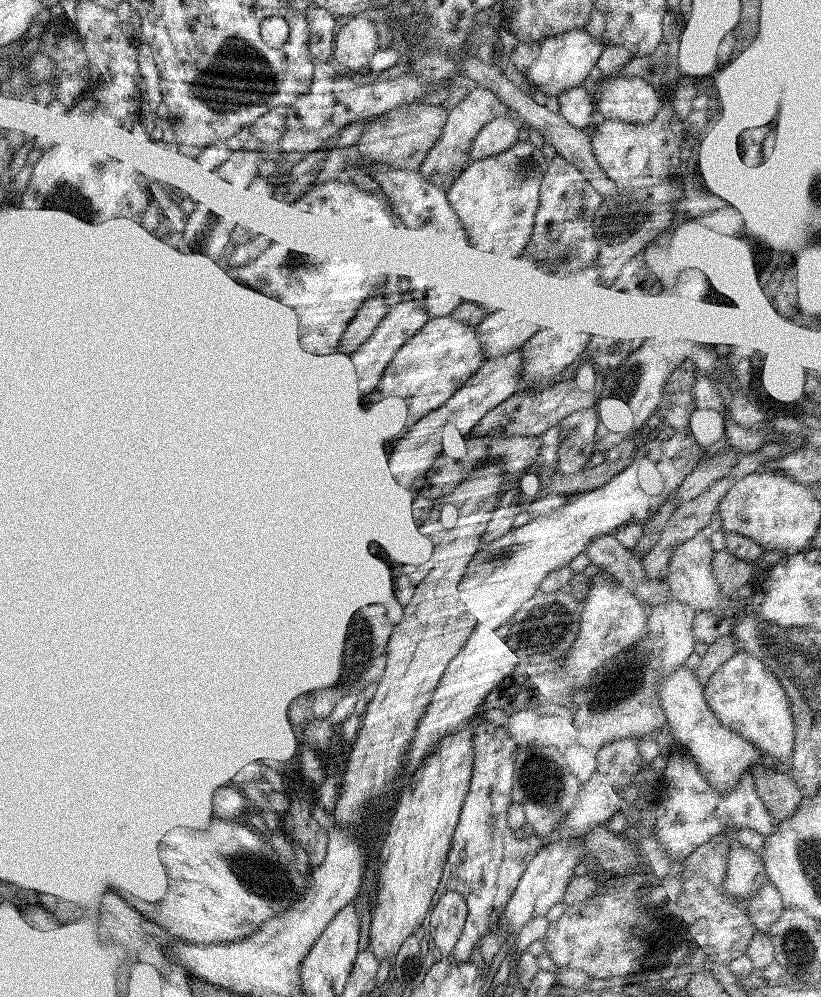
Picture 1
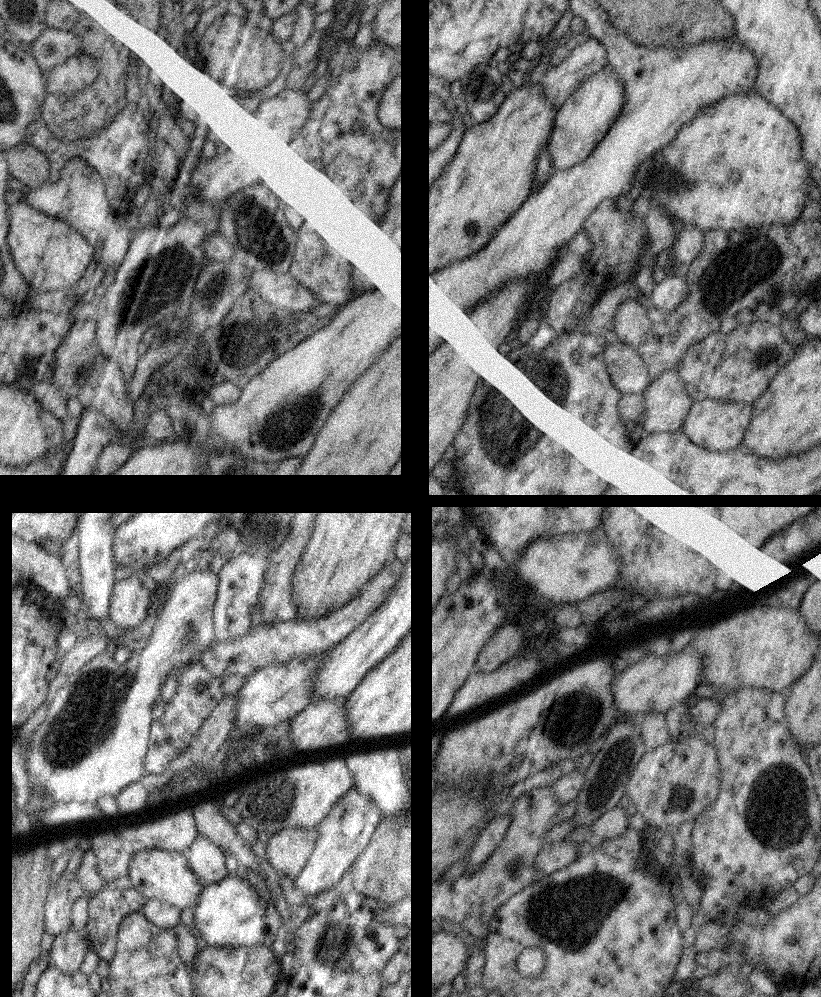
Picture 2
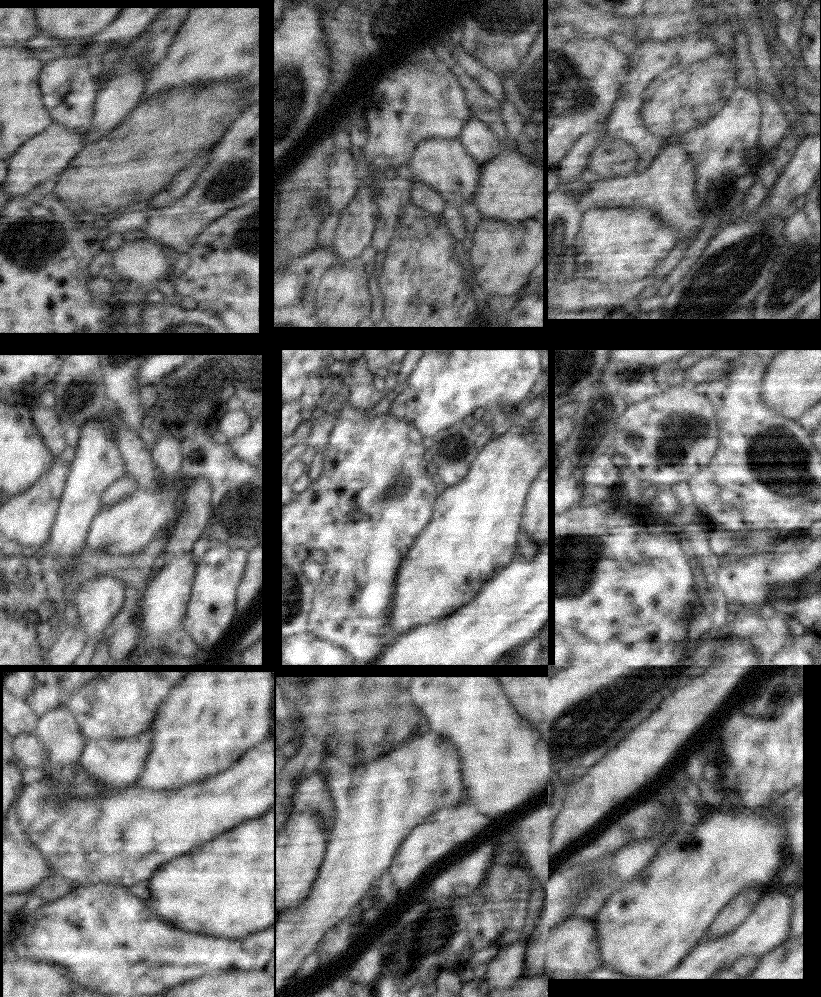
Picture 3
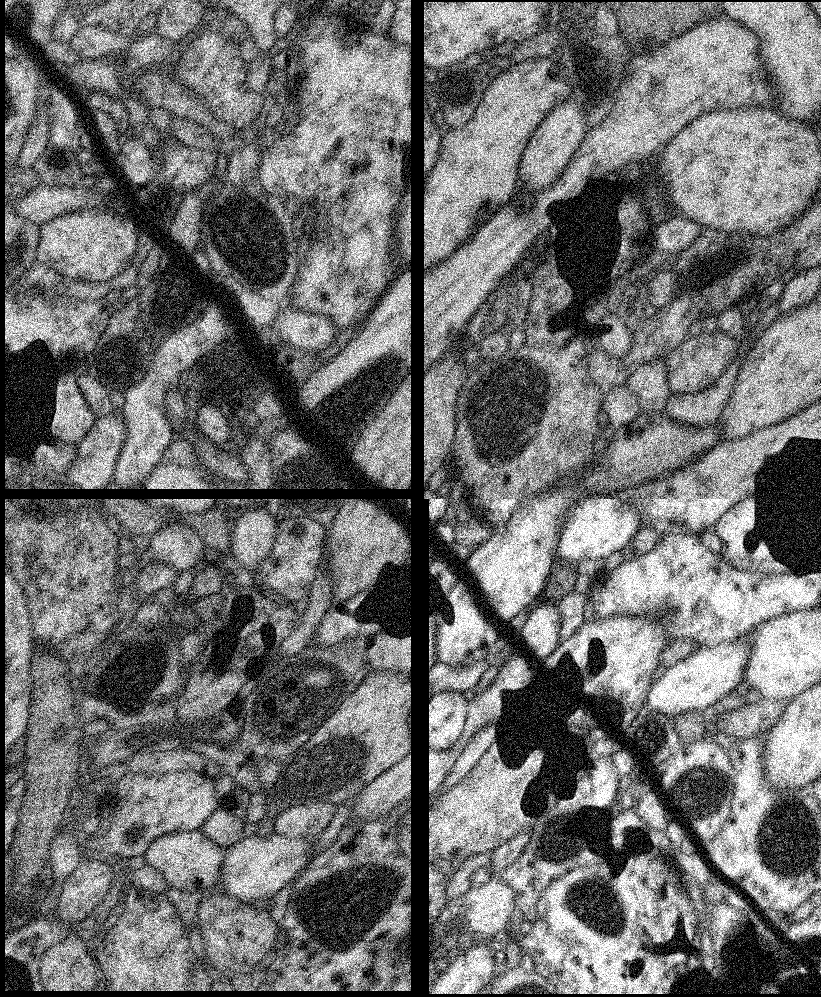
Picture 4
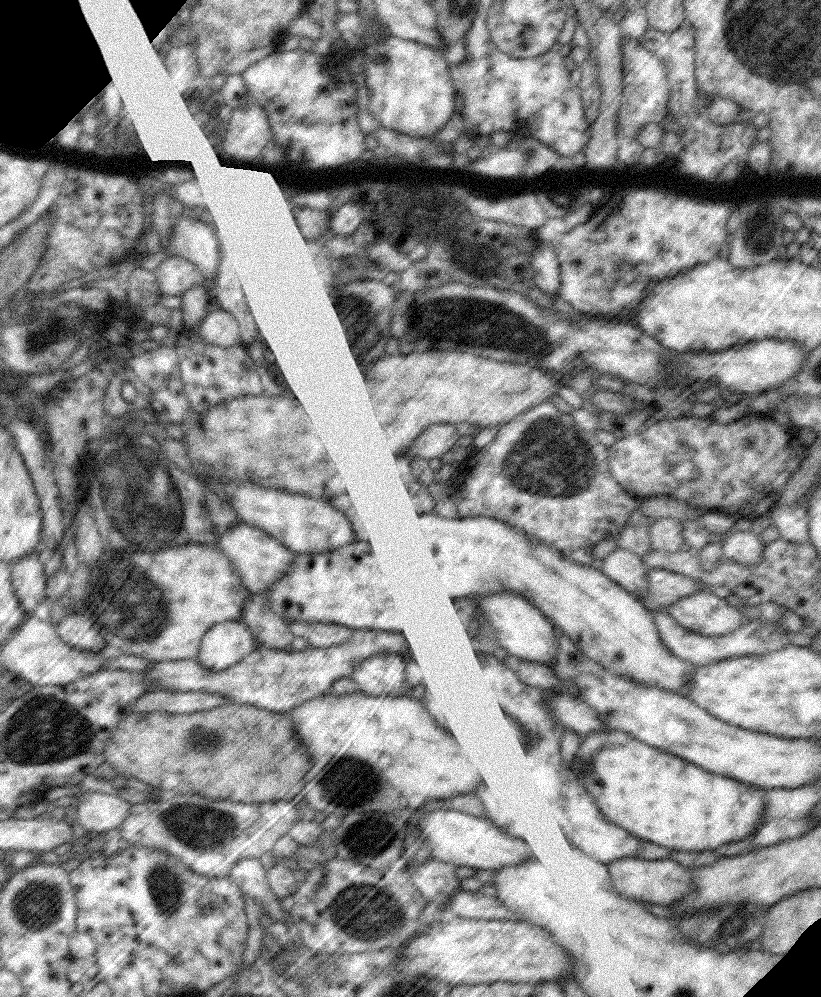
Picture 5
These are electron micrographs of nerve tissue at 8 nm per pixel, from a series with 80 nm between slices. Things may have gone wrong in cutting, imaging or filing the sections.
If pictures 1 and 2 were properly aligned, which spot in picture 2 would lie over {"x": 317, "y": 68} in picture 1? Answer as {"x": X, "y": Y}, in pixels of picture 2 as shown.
{"x": 485, "y": 930}

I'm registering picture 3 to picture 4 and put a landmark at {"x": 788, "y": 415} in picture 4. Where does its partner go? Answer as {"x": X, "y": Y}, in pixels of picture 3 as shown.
{"x": 226, "y": 759}

